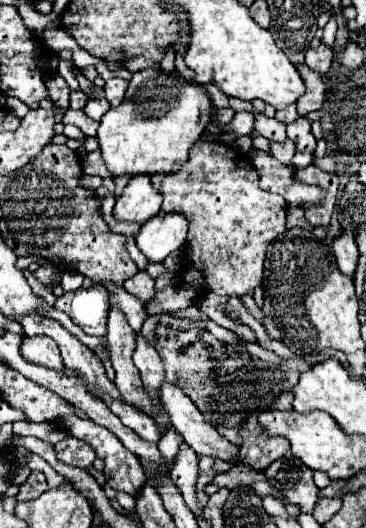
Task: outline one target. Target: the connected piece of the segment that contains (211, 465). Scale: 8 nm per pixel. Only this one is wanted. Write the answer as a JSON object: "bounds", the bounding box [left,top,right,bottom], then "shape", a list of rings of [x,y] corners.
{"bounds":[200,456,232,504],"shape":[[[202,456],[200,458],[200,504],[206,504],[208,496],[204,494],[204,486],[210,484],[212,476],[216,472],[226,472],[232,466],[232,462],[224,462],[224,460],[216,460],[214,456]]]}

